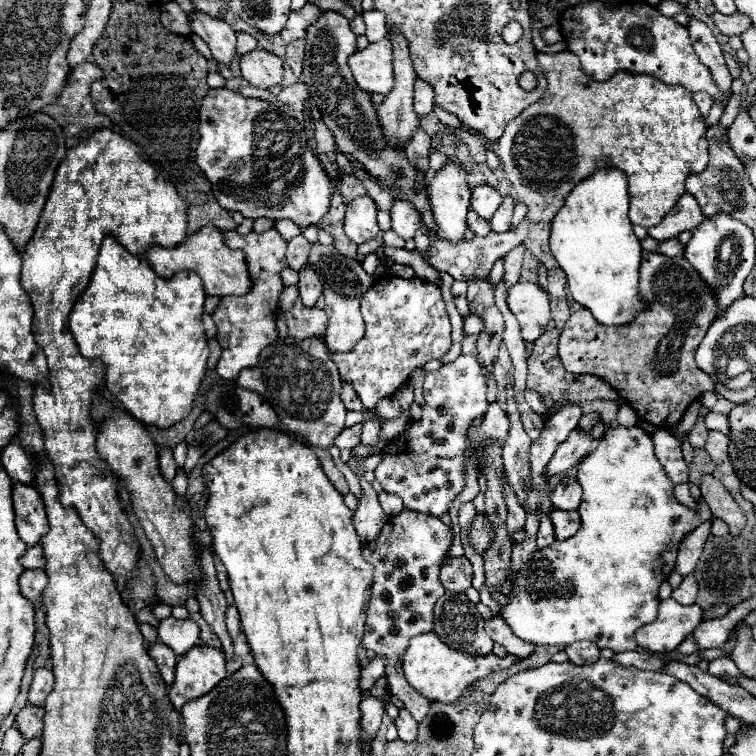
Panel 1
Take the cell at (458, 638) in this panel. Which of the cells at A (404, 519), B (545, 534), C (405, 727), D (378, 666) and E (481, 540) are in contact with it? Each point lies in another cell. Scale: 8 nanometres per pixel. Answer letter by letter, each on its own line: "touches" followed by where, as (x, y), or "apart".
A: touches (433, 609)
B: apart
C: apart
D: apart
E: apart

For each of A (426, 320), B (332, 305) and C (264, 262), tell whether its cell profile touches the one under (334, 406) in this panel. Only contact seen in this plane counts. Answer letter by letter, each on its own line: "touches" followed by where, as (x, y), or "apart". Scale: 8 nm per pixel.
A: touches (336, 367)
B: touches (326, 346)
C: touches (257, 360)

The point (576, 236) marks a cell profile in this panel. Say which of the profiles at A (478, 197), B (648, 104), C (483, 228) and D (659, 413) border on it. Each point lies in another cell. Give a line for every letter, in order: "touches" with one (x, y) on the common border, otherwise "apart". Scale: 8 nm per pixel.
A: apart
B: touches (590, 175)
C: apart
D: touches (638, 297)

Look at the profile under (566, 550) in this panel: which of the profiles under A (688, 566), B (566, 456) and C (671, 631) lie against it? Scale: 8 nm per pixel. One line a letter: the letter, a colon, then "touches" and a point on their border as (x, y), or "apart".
A: touches (682, 540)
B: touches (585, 455)
C: touches (646, 623)

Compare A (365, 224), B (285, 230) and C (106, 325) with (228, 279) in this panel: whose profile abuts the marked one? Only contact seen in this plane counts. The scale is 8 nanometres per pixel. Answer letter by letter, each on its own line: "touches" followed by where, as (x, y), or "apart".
A: apart
B: apart
C: touches (176, 273)

